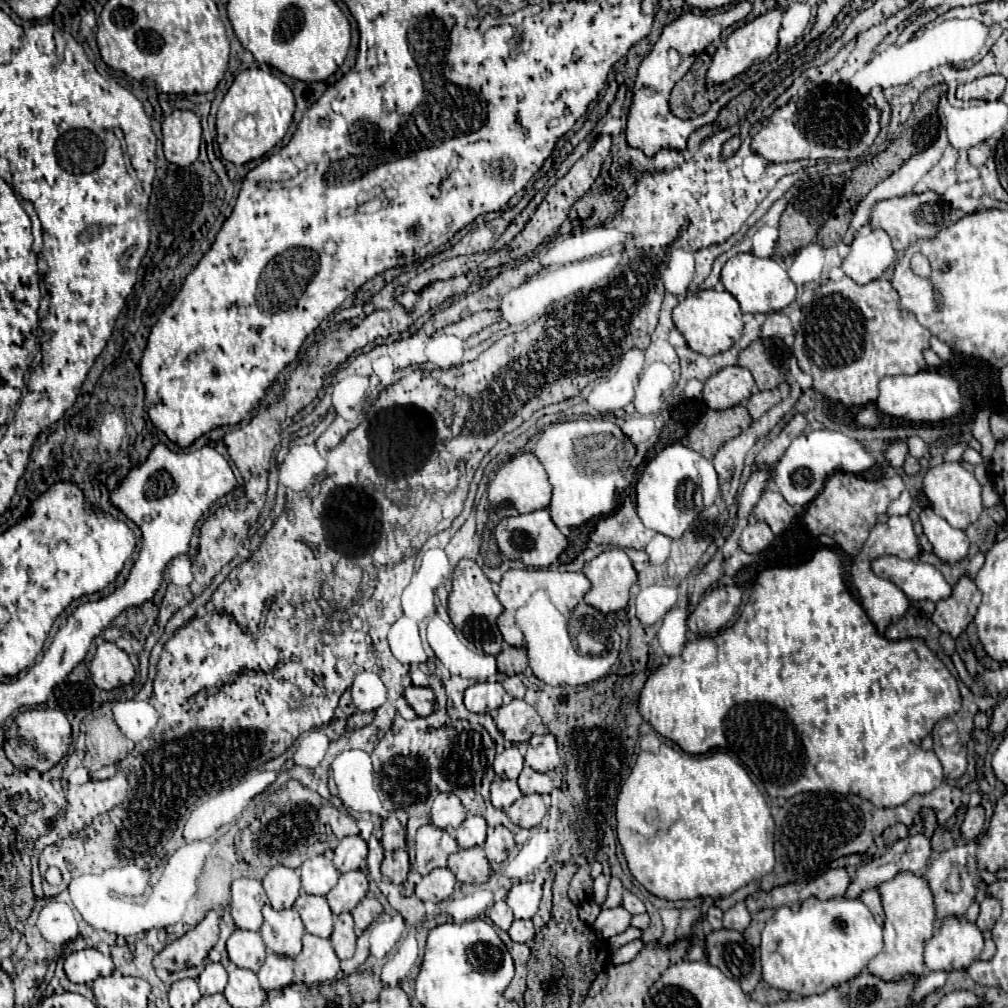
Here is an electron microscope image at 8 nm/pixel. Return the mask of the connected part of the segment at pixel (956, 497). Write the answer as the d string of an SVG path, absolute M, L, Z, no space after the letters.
M944 462L942 466L930 468L924 476L924 494L932 502L932 510L958 530L966 530L970 524L974 524L984 510L978 480L958 462Z

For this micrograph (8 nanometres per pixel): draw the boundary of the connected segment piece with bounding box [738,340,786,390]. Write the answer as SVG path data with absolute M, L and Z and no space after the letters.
M756 340L746 350L742 350L740 352L740 358L738 358L738 364L744 366L744 368L748 368L752 372L754 382L756 382L756 386L760 390L776 388L780 382L786 380L786 372L782 372L780 368L776 368L770 362L762 340Z

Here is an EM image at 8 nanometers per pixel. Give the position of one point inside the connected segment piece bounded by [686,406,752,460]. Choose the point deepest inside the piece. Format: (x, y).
(715, 428)

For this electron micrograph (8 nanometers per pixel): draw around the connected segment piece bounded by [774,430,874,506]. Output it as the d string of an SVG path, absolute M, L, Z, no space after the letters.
M812 430L792 440L784 456L776 464L774 482L790 506L806 506L812 502L820 490L824 488L824 480L834 472L850 472L860 474L874 466L874 458L862 448L862 444L854 438L844 436L834 430Z

